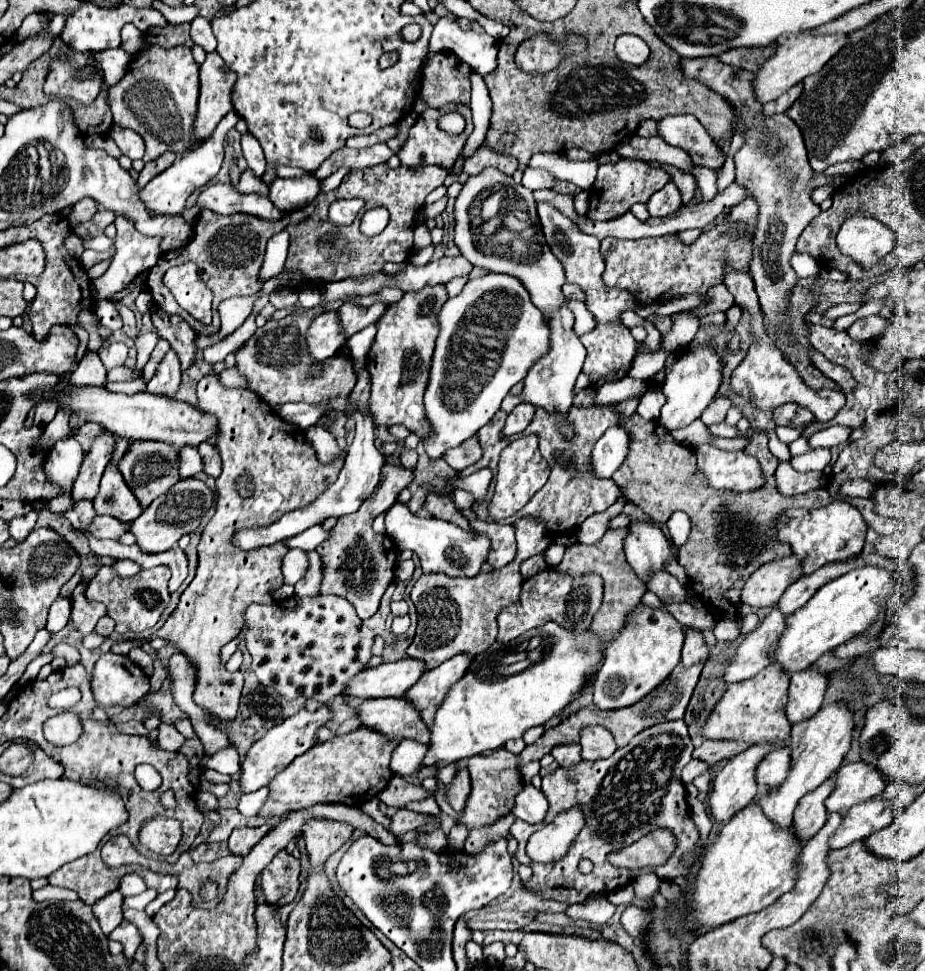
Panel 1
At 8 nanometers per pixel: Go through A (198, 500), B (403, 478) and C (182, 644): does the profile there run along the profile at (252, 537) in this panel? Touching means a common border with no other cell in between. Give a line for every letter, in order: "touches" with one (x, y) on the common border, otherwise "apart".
A: apart
B: touches (368, 497)
C: touches (281, 517)

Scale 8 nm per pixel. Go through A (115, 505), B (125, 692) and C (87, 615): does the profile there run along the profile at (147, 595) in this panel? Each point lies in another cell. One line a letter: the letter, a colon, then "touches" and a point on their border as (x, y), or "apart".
A: apart
B: apart
C: touches (94, 600)

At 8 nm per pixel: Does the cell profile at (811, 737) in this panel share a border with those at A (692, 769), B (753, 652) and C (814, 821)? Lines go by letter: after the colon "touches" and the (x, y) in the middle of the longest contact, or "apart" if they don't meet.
A: apart
B: apart
C: touches (806, 793)

